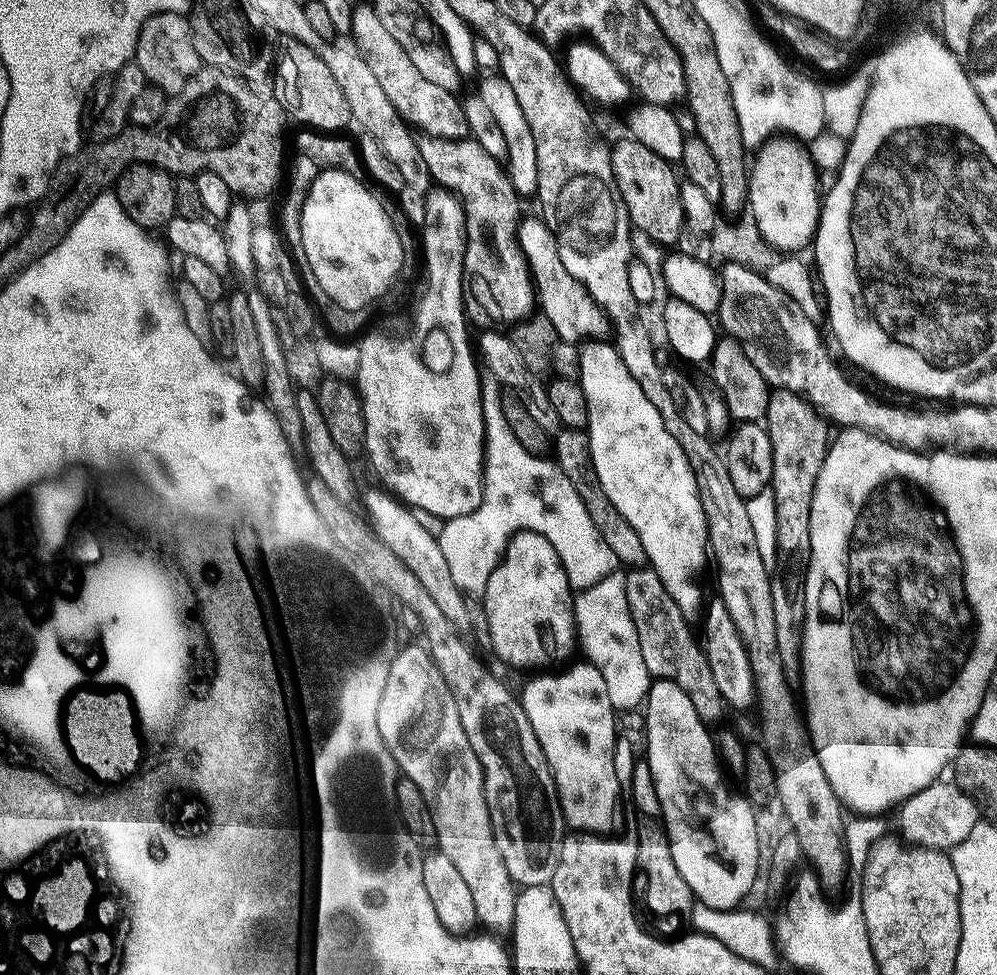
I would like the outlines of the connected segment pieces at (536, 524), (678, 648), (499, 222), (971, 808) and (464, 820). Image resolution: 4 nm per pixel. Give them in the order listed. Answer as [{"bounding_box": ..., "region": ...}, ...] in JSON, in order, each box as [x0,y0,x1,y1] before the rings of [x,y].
[{"bounding_box":[438,375,617,597],"region":[[[485,375],[480,381],[480,402],[484,415],[484,497],[473,512],[447,521],[444,529],[439,529],[438,539],[442,546],[442,554],[446,554],[446,566],[450,566],[450,578],[469,597],[483,597],[484,587],[490,574],[500,563],[508,541],[518,532],[537,532],[554,546],[558,558],[568,575],[568,582],[573,589],[583,590],[594,586],[606,574],[617,571],[616,559],[610,554],[610,546],[602,542],[602,534],[592,521],[589,505],[583,502],[578,491],[571,485],[563,470],[551,459],[544,456],[534,456],[526,451],[522,442],[514,438],[514,430],[506,426],[506,418],[502,414],[500,393],[502,386],[493,376]]]},{"bounding_box":[624,566,726,726],"region":[[[645,566],[631,569],[625,575],[624,581],[626,582],[626,602],[630,606],[630,614],[634,618],[634,630],[638,634],[638,646],[642,646],[642,662],[646,662],[648,675],[657,680],[673,680],[678,686],[682,686],[682,690],[686,690],[694,710],[698,710],[698,718],[702,718],[704,723],[709,726],[715,726],[723,718],[724,712],[726,713],[724,699],[717,684],[714,683],[714,674],[710,670],[707,657],[704,656],[703,647],[697,642],[697,639],[695,642],[692,638],[686,617],[678,610],[674,598],[670,598],[666,586],[662,586],[662,578],[658,578],[658,574],[651,566]]]},{"bounding_box":[418,136,537,326],"region":[[[442,136],[421,139],[418,144],[418,160],[425,169],[428,167],[429,172],[436,179],[433,181],[455,192],[457,196],[464,192],[460,197],[460,203],[464,205],[464,231],[472,228],[472,252],[484,252],[484,256],[492,256],[493,253],[500,252],[499,257],[503,257],[504,272],[476,272],[476,280],[480,280],[480,284],[488,288],[488,292],[476,292],[476,296],[488,296],[492,304],[484,304],[484,308],[476,304],[472,312],[480,312],[480,316],[496,316],[492,322],[496,326],[511,326],[521,320],[527,320],[537,307],[537,290],[517,236],[517,227],[522,219],[520,204],[516,201],[518,193],[509,173],[505,169],[504,172],[500,169],[501,161],[491,157],[473,138],[445,139]]]},{"bounding_box":[899,778,981,850],"region":[[[941,778],[899,805],[900,826],[909,841],[919,842],[927,848],[951,850],[955,844],[962,842],[962,838],[966,838],[966,834],[970,834],[970,830],[974,830],[976,824],[981,823],[979,807],[977,797],[971,792],[965,792],[951,779]]]},{"bounding_box":[378,644,517,934],"region":[[[412,644],[395,653],[392,665],[386,678],[386,686],[378,702],[378,734],[382,734],[382,742],[390,750],[396,760],[396,767],[409,780],[418,786],[422,798],[432,815],[436,827],[436,843],[439,851],[454,862],[454,866],[462,874],[466,886],[474,897],[476,919],[485,924],[492,934],[511,933],[514,922],[514,906],[516,905],[517,885],[512,883],[506,870],[506,862],[502,862],[502,854],[498,854],[496,839],[492,833],[492,813],[488,811],[486,794],[484,793],[484,771],[480,765],[480,757],[476,755],[474,746],[470,746],[470,738],[466,738],[466,730],[462,730],[462,718],[458,718],[458,706],[446,686],[446,678],[432,661],[427,647]]]}]

